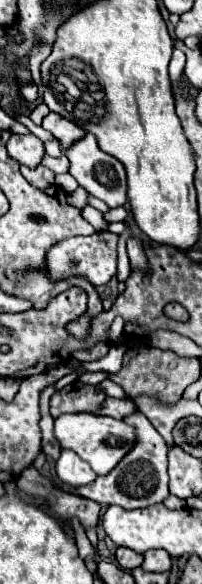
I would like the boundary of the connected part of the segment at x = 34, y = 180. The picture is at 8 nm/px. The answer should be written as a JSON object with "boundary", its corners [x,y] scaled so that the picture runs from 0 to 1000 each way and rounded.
{"boundary":[[[104,283],[99,293],[124,307],[188,324],[223,325],[233,318],[272,315],[272,298],[223,284],[183,284],[173,291],[144,291],[129,284]]]}

